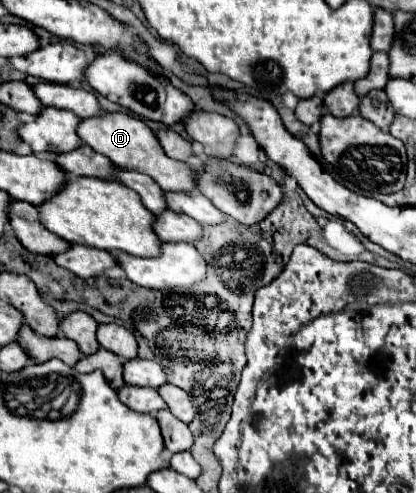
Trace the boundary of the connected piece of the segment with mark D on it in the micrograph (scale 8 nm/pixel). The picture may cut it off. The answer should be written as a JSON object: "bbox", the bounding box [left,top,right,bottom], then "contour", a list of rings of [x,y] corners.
{"bbox":[77,113,195,191],"contour":[[[103,113],[103,115],[87,117],[81,119],[81,123],[77,125],[77,133],[83,145],[89,145],[93,151],[105,155],[107,159],[111,159],[113,165],[121,169],[133,169],[149,175],[157,185],[161,185],[163,191],[195,189],[195,173],[189,169],[189,165],[167,157],[163,149],[159,149],[159,141],[155,133],[137,117],[131,117],[127,113]]]}

